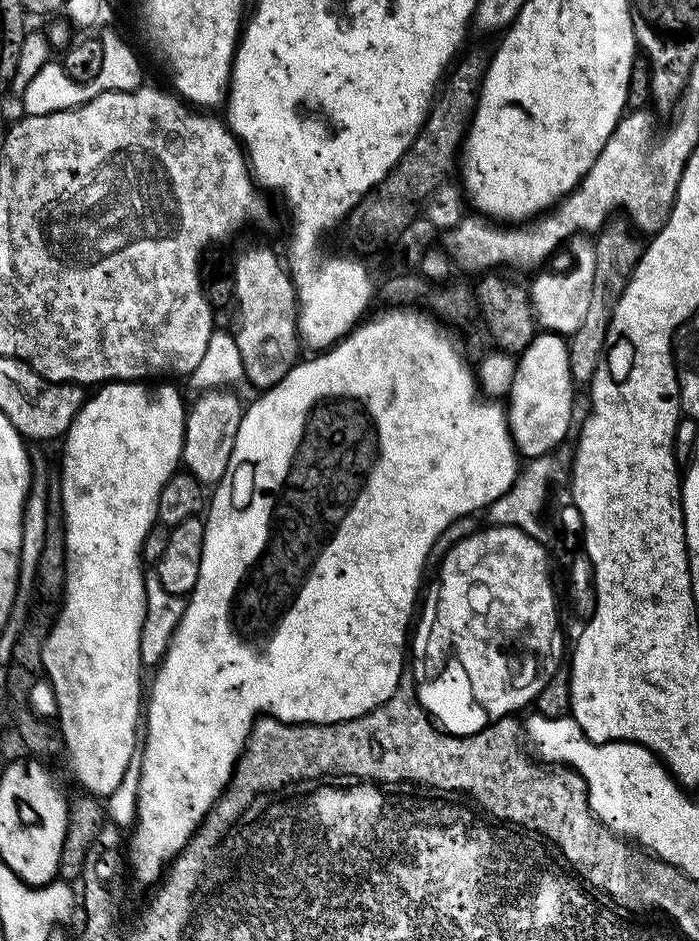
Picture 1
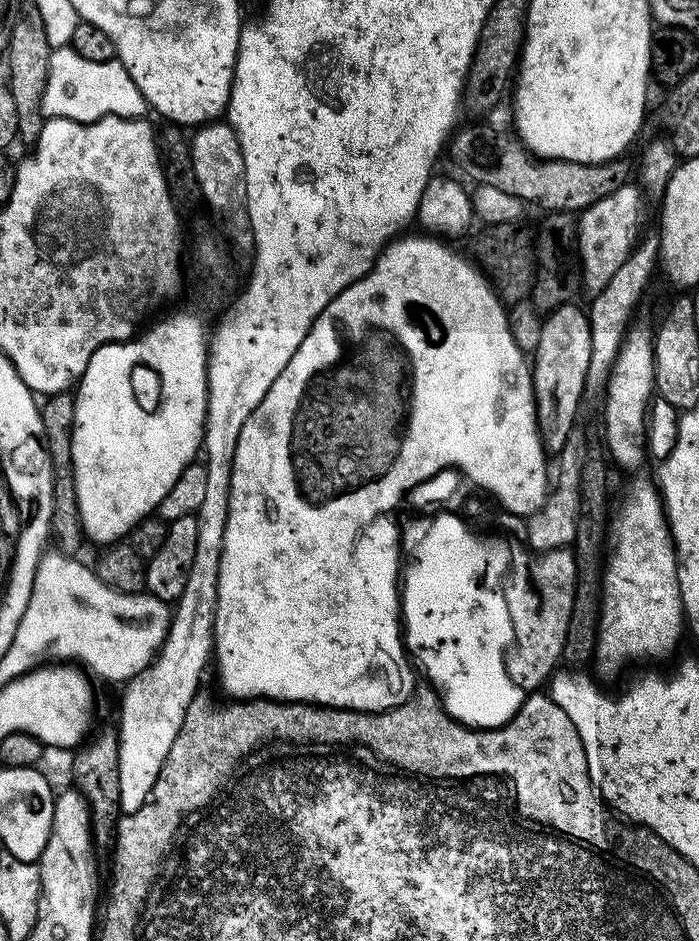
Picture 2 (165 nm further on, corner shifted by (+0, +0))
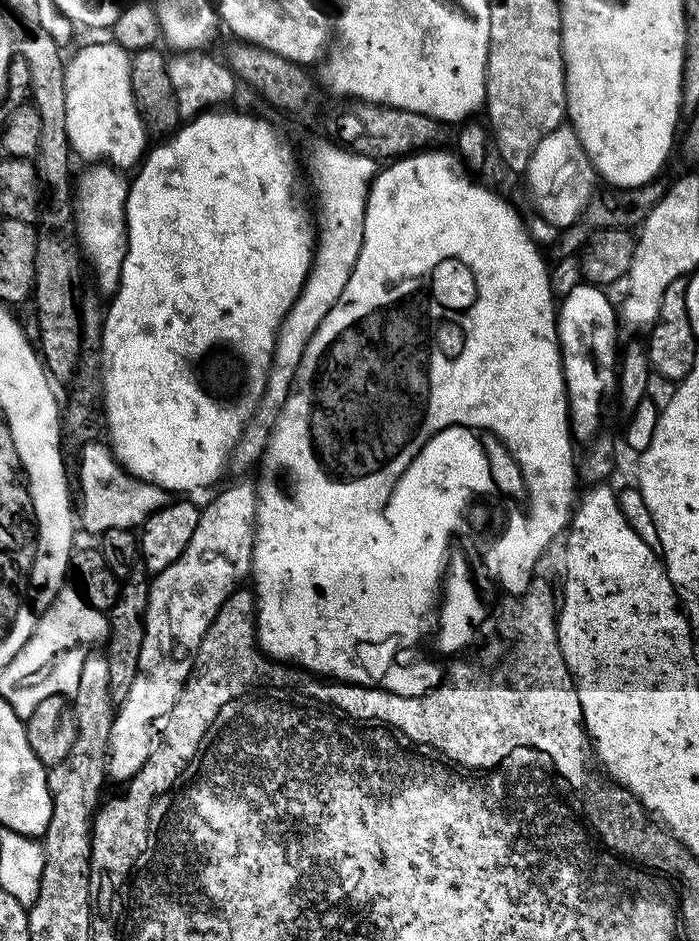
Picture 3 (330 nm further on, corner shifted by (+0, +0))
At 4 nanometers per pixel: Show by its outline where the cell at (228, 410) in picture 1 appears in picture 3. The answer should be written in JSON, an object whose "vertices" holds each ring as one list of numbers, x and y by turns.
{"vertices":[[89,442,80,452,80,504,78,500,78,520,84,523,88,532,103,534,115,528,139,529,154,513,170,503,169,493,157,484,138,480,125,472,107,443]]}

